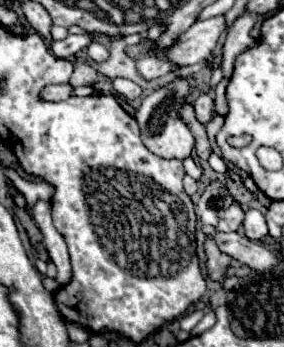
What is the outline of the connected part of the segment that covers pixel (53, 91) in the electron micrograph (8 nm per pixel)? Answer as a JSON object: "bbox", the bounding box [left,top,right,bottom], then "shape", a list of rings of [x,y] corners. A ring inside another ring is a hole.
{"bbox":[42,85,74,101],"shape":[[[48,85],[42,89],[42,99],[44,101],[62,101],[62,99],[68,99],[72,95],[74,87],[72,85]]]}

